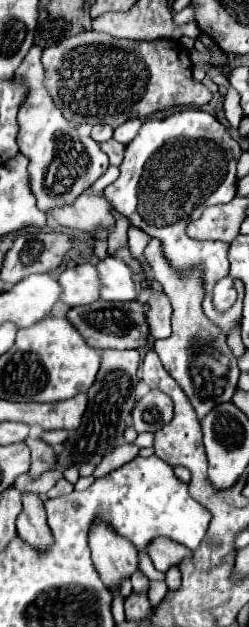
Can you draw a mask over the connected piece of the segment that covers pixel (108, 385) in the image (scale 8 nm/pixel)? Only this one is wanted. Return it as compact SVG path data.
M102 350L102 364L96 374L94 384L88 390L88 408L84 412L82 424L78 430L70 432L70 438L58 450L58 468L80 466L94 456L104 456L122 444L122 434L130 424L130 412L134 408L134 388L138 384L138 350Z

